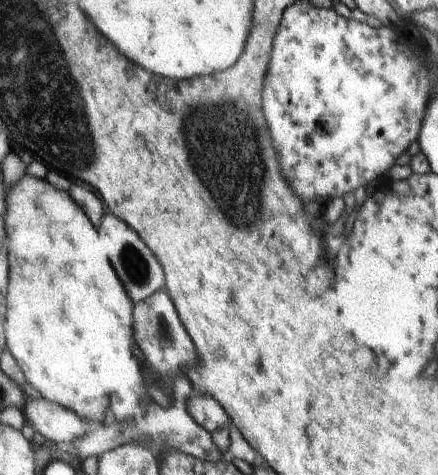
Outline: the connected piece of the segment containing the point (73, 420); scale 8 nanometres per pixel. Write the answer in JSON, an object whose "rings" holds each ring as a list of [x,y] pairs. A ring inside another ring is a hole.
{"rings":[[[43,397],[41,400],[28,398],[23,411],[34,430],[47,440],[66,444],[87,434],[88,423],[85,420],[81,420],[75,412]]]}

